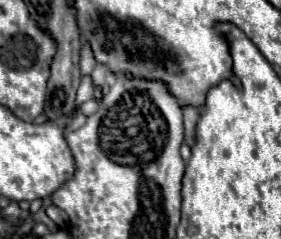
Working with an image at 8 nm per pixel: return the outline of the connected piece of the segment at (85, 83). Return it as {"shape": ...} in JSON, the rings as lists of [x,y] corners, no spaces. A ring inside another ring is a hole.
{"shape":[[[84,75],[82,81],[80,81],[80,87],[78,87],[78,93],[76,93],[76,103],[74,103],[74,107],[78,107],[78,105],[82,105],[84,101],[92,99],[92,91],[94,91],[92,77],[90,77],[90,75]]]}

